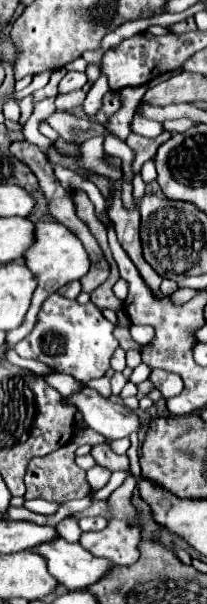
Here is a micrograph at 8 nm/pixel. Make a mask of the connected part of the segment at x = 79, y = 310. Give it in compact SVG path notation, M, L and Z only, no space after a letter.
M56 293L44 301L40 309L40 319L32 335L16 345L16 353L20 357L38 359L60 373L68 373L84 385L90 379L102 377L110 369L110 357L118 349L118 343L112 335L114 327L116 325L110 323L96 305L80 305L78 301L66 299Z

